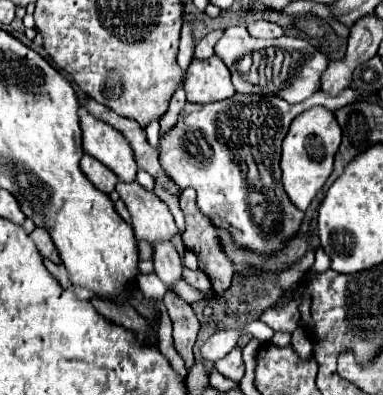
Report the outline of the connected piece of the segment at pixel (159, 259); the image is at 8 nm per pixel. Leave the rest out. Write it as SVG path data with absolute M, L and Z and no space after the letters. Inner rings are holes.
M155 241L155 243L151 243L151 247L153 247L153 259L151 261L155 265L159 279L167 287L173 287L175 281L181 277L181 271L183 271L181 255L175 251L171 241Z

